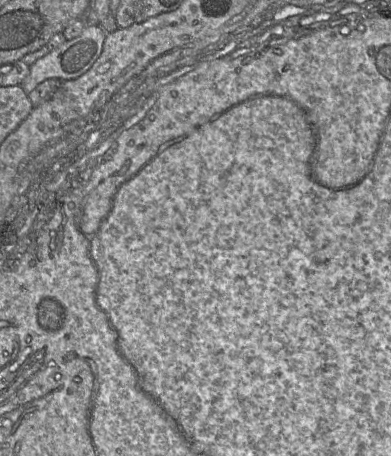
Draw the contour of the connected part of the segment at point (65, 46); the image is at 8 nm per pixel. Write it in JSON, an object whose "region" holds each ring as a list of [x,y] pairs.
{"region":[[[87,23],[79,36],[66,40],[59,47],[36,60],[30,66],[28,76],[20,84],[28,95],[40,83],[47,79],[71,80],[86,73],[100,57],[107,33],[100,25]]]}

